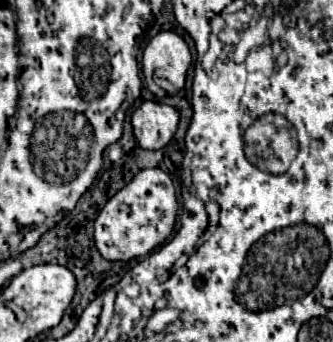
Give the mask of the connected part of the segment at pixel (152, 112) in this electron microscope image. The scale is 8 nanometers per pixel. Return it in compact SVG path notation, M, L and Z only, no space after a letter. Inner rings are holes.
M144 101L132 113L134 139L146 151L164 149L172 141L178 123L180 123L178 109L158 101Z

